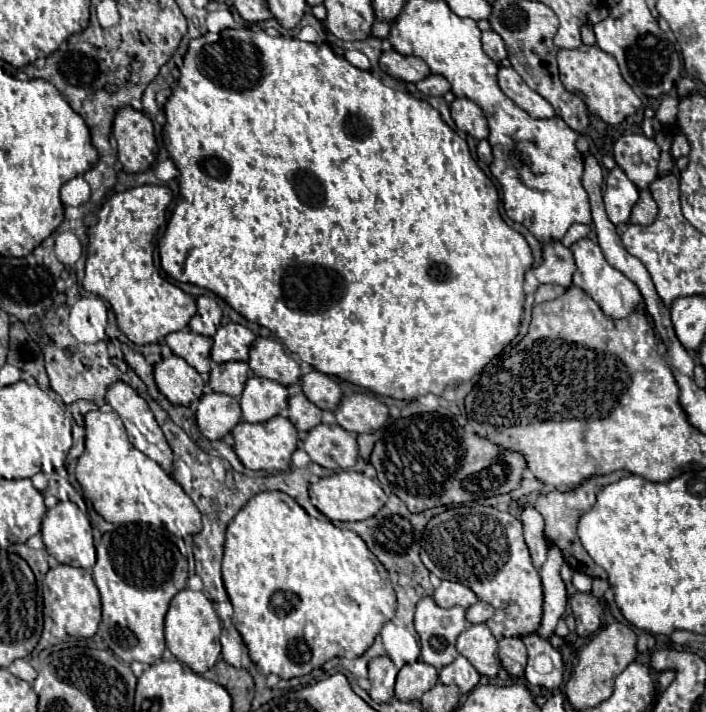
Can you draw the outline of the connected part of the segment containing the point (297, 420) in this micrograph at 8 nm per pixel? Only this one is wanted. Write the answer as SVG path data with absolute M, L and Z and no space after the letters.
M296 393L288 399L288 419L300 431L310 431L320 423L320 409L306 399L304 393Z

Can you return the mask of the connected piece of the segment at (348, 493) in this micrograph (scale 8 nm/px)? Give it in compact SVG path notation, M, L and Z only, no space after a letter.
M340 471L330 477L322 477L318 483L310 485L310 501L312 505L326 515L330 521L364 521L374 517L386 503L386 493L378 485L376 479L368 479L358 471Z

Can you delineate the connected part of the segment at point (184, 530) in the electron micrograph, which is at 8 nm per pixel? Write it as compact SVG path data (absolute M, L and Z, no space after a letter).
M96 409L86 415L86 449L78 457L76 479L96 513L110 523L148 523L166 527L176 537L194 535L202 529L192 499L156 461L128 441L122 419L114 411Z

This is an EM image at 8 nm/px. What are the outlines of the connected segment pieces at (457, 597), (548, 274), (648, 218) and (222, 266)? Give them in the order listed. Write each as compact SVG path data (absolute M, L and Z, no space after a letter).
M442 581L442 585L434 591L432 599L434 603L438 603L438 607L444 607L444 609L450 609L454 605L468 609L478 601L478 597L466 585L452 583L452 581Z
M562 243L544 245L544 263L534 269L534 275L540 283L556 283L562 287L572 285L572 275L576 271L574 255Z
M648 189L640 191L640 199L632 209L630 223L634 223L634 225L650 225L656 219L656 215L658 215L658 207L656 207L654 197L650 195Z
M240 27L240 29L224 29L220 33L206 33L206 35L190 41L188 53L184 55L184 67L180 71L178 85L174 87L172 95L168 97L168 101L164 105L164 111L166 111L166 125L164 125L164 129L166 129L166 135L168 135L168 145L166 147L168 147L168 153L172 157L172 161L176 163L176 167L180 171L180 201L178 201L178 205L174 207L174 211L170 215L170 221L168 221L164 237L158 243L162 269L172 279L176 279L176 281L194 283L198 287L210 289L212 293L222 297L234 311L238 311L248 321L254 321L258 325L268 327L284 343L284 347L288 351L292 351L300 361L306 361L308 365L312 365L320 373L326 373L326 375L338 377L342 381L360 385L360 387L364 387L364 389L368 389L368 391L372 391L376 395L410 401L410 399L416 399L416 397L422 397L422 395L428 395L428 393L442 395L442 391L448 385L468 383L474 375L478 375L492 361L492 357L500 355L502 349L518 335L520 319L522 319L522 309L524 309L524 301L526 301L526 295L524 295L524 273L534 263L532 249L530 249L528 241L518 231L514 231L512 227L508 227L504 223L504 219L500 217L500 211L498 211L498 201L500 199L498 199L498 191L496 191L494 183L484 175L484 171L472 159L464 139L442 121L440 113L430 103L414 99L410 93L394 91L394 89L386 87L386 85L382 85L370 71L362 71L362 69L356 69L354 65L350 65L344 59L344 55L336 53L328 43L320 43L320 45L318 43L306 43L306 41L292 39L292 37L282 37L282 35L272 37L264 29Z

